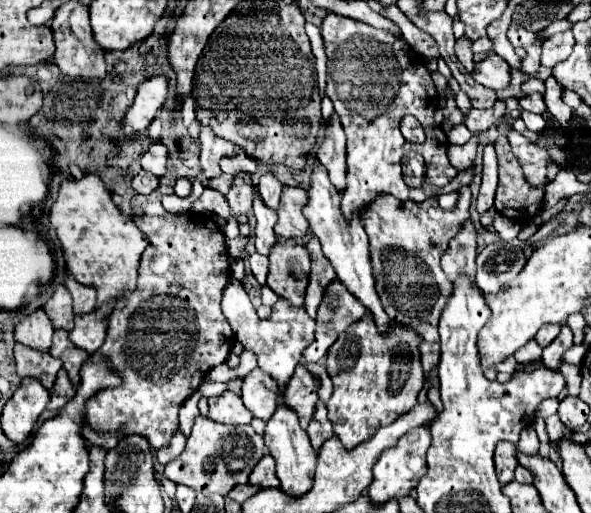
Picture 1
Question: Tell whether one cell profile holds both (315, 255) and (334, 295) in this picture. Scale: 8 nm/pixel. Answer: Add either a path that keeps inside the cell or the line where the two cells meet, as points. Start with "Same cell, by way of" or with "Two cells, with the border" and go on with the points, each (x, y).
Two cells, with the border (316, 320), (318, 305), (320, 305), (321, 303), (321, 298), (323, 297), (324, 291), (326, 290), (326, 287), (328, 285), (331, 285), (337, 278)

